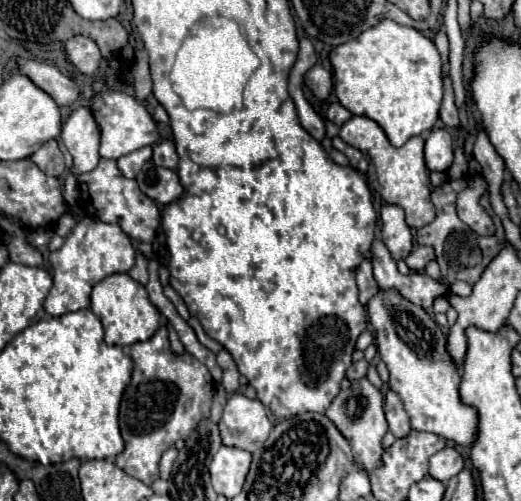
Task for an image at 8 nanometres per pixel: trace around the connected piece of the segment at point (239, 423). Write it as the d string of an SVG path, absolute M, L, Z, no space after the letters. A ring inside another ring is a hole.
M242 393L228 397L218 427L226 447L240 447L250 453L260 449L272 431L266 407L258 399L248 399Z

